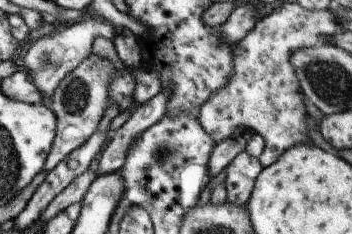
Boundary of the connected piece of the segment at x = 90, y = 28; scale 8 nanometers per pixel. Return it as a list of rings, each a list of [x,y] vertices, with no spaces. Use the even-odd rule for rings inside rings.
[[[86,16],[79,23],[62,25],[49,34],[42,35],[39,39],[34,40],[32,44],[29,44],[26,54],[22,56],[22,62],[44,102],[48,102],[53,90],[62,78],[71,70],[74,70],[79,62],[82,62],[91,54],[91,46],[94,38],[102,36],[102,38],[112,40],[113,35],[114,27],[111,24],[100,20],[96,16]]]

